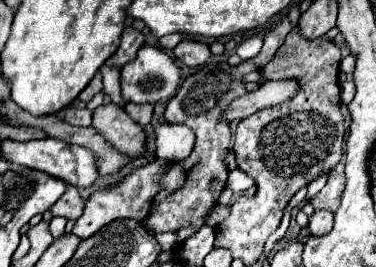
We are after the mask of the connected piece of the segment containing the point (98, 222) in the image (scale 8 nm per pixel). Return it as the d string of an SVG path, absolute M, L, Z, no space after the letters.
M155 159L153 163L133 171L131 175L121 179L119 183L115 183L107 189L97 189L95 193L91 193L91 197L85 201L83 215L77 219L77 223L73 227L73 233L81 239L87 239L113 219L129 217L129 219L141 221L141 215L145 215L145 207L149 207L149 199L153 199L153 191L157 191L157 175L161 175L161 167L165 167L165 161Z

